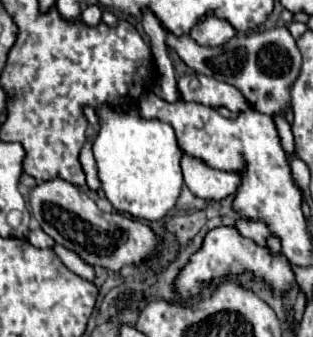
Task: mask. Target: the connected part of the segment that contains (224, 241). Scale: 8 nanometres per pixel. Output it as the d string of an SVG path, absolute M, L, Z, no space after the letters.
M219 226L219 228L211 230L205 236L203 248L195 256L191 256L189 264L181 270L181 274L177 278L177 290L179 290L179 294L183 298L195 296L195 294L199 294L199 290L203 288L205 282L209 282L213 278L221 278L223 280L227 274L239 274L243 270L251 270L255 276L267 280L277 292L285 292L295 280L289 260L279 250L279 240L277 238L269 236L267 238L267 248L261 248L253 240L243 238L235 228Z

